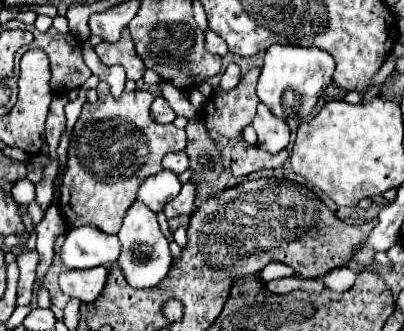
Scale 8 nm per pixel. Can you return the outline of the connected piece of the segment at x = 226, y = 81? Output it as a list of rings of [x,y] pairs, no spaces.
[[[230,63],[230,65],[226,67],[222,79],[220,79],[218,89],[220,89],[220,91],[230,91],[230,89],[234,89],[234,87],[240,83],[240,79],[242,79],[240,65],[238,65],[238,63]]]

